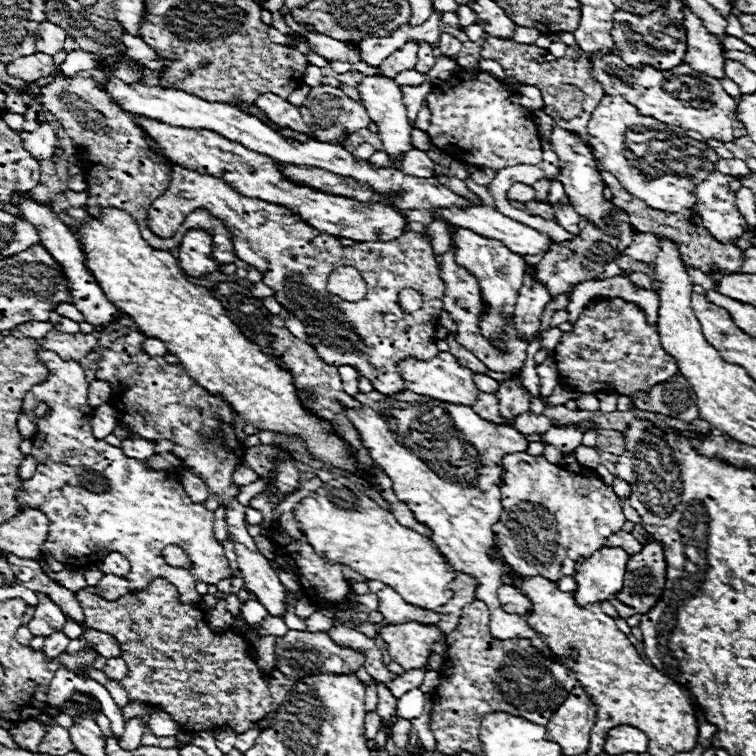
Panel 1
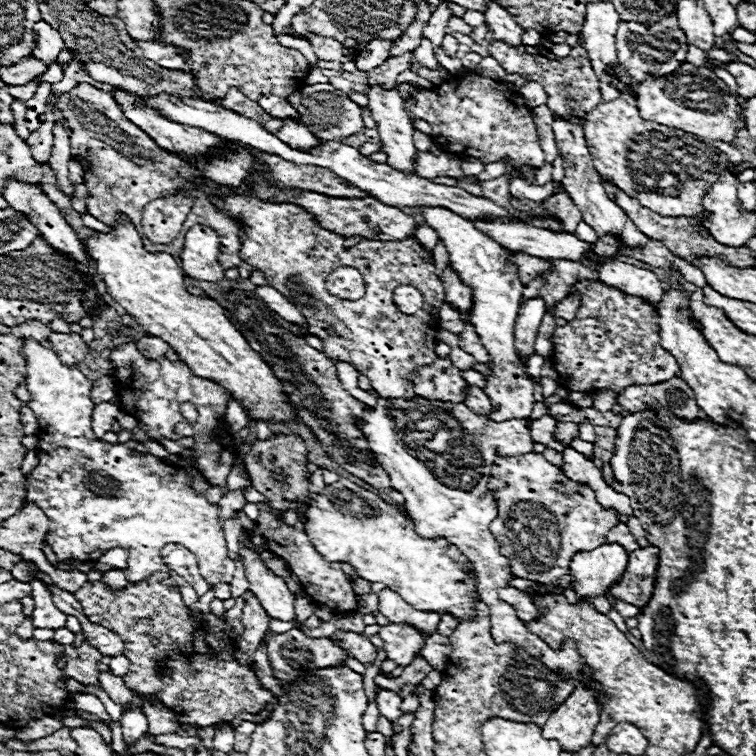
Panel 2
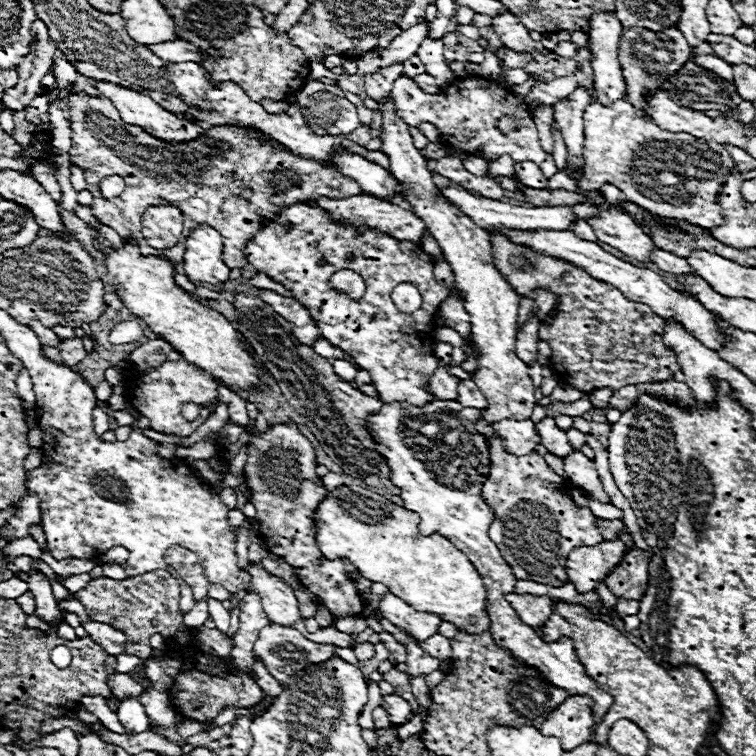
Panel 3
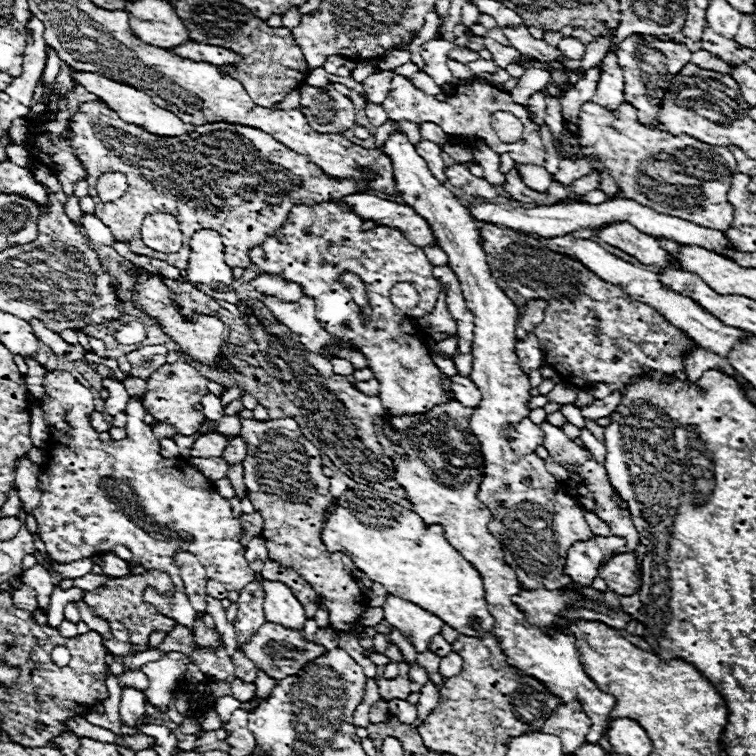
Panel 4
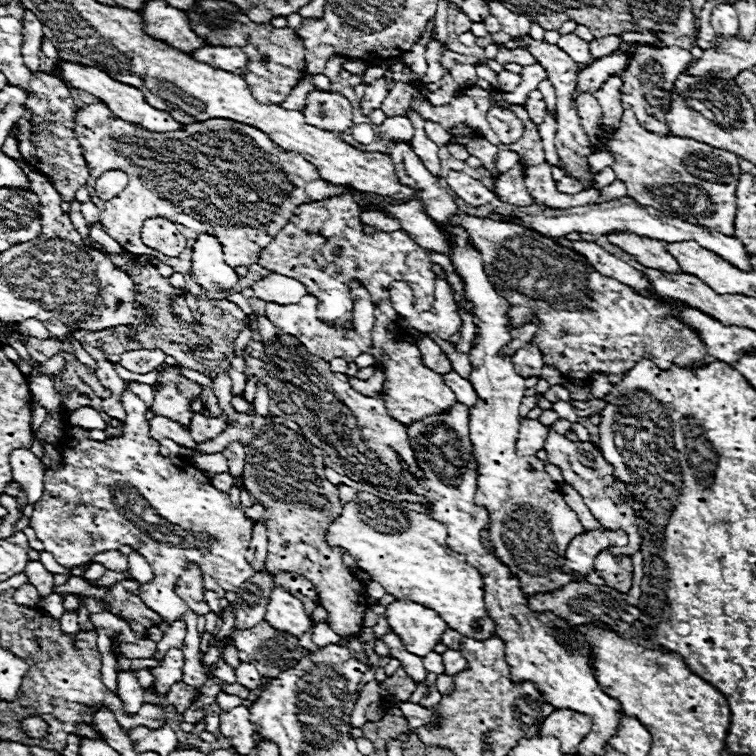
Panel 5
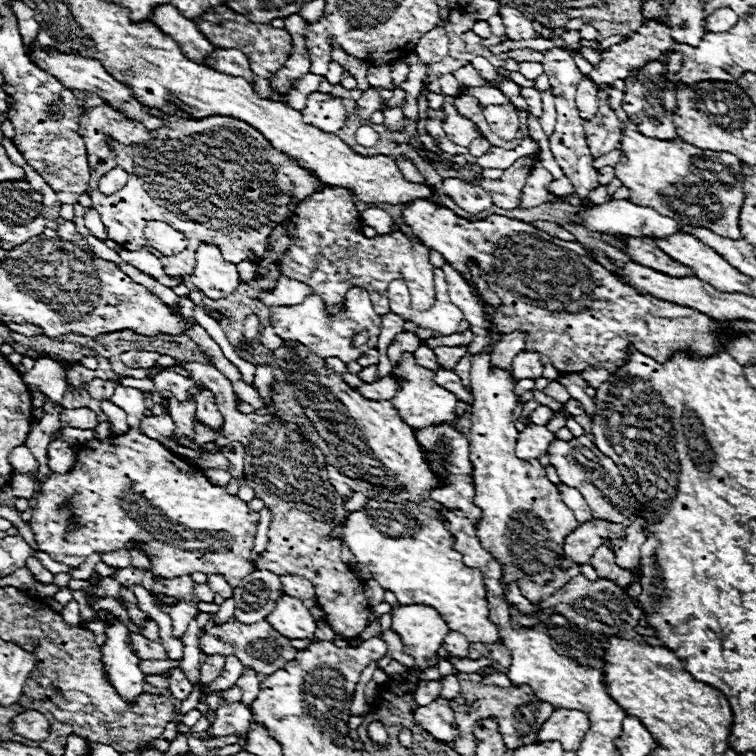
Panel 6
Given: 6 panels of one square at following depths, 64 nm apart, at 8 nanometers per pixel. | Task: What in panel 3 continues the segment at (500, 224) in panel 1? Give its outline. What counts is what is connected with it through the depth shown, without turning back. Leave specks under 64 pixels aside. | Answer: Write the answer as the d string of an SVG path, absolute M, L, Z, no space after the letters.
M510 230L506 234L510 240L518 242L518 244L526 244L532 250L546 254L546 256L554 256L554 258L562 258L568 260L576 266L582 266L590 276L614 284L620 292L624 292L626 296L630 296L630 300L642 300L644 304L650 304L650 308L654 308L654 312L658 312L658 316L666 318L666 320L674 320L678 324L682 324L692 336L698 336L698 340L702 340L702 344L706 344L708 348L714 348L718 352L718 348L722 348L722 344L726 344L726 332L722 332L722 328L716 326L714 314L708 312L700 302L696 302L690 296L684 296L678 290L672 290L660 274L648 270L648 268L640 268L640 270L632 270L636 266L608 254L606 250L602 250L596 242L588 242L582 240L578 236L574 236L572 232L540 232L540 230Z

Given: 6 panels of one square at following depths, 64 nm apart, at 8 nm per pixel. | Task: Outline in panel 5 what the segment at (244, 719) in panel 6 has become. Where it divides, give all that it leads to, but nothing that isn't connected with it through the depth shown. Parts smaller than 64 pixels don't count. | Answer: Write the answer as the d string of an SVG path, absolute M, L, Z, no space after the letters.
M236 706L228 712L220 712L220 728L218 732L232 742L238 754L250 754L254 748L254 730L250 724L250 712L246 706Z

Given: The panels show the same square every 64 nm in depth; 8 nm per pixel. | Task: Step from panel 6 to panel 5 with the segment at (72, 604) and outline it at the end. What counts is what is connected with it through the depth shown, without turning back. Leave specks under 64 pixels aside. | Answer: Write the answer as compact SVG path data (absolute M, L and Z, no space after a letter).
M66 610L66 612L62 614L60 624L62 624L62 630L64 630L64 632L70 632L70 634L80 630L80 626L78 626L78 614L76 614L76 612L70 612L70 610Z

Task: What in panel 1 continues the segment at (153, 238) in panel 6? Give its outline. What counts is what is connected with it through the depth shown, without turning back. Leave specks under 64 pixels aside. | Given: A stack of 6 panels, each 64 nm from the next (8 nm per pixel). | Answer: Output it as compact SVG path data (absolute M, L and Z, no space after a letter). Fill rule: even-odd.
M178 164L172 170L170 188L150 204L146 224L156 236L172 238L182 220L196 208L206 208L210 214L218 216L234 234L236 256L260 270L264 284L274 288L280 296L290 298L278 302L304 322L316 352L326 364L350 364L360 376L366 376L372 382L374 390L398 394L406 390L398 372L398 362L410 356L414 356L414 360L432 360L438 354L434 336L446 286L438 276L436 258L426 236L406 232L390 242L358 242L356 246L342 246L336 236L310 228L310 224L300 220L290 208L242 196L226 182ZM344 264L362 272L368 286L364 300L346 302L326 290L330 272ZM402 288L422 292L424 304L414 314L408 314L398 306L396 294Z

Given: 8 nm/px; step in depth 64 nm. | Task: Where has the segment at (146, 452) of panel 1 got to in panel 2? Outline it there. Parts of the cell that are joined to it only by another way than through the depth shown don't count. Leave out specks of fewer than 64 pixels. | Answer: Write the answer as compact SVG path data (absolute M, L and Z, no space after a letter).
M144 442L140 448L138 448L138 452L144 452L144 450L148 450L152 456L156 456L156 458L168 458L170 454L168 454L168 450L162 446L162 444L158 444L158 442Z

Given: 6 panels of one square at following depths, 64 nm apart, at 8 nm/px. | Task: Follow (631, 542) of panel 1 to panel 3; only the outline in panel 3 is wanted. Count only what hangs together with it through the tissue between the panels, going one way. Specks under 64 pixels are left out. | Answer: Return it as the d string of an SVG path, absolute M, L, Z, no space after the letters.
M596 518L596 524L600 526L602 538L604 538L604 540L616 538L616 532L622 528L622 522L620 522L620 520L604 520L604 518Z

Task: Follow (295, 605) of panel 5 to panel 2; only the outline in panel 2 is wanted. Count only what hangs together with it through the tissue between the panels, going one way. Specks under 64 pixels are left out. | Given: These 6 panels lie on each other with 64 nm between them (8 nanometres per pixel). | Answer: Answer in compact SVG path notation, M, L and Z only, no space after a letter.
M244 532L240 536L240 556L244 560L246 580L250 582L250 592L260 600L262 608L266 608L266 614L274 620L290 622L296 620L294 614L294 594L288 590L284 578L278 578L274 572L266 568L260 554L252 552L248 546L242 546Z

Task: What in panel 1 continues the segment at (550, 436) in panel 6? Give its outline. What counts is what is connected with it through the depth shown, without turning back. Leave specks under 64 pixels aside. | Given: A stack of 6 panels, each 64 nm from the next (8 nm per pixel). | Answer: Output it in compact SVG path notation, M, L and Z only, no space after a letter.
M370 392L370 394L358 394L356 400L362 402L360 410L346 412L354 428L360 432L364 446L368 448L372 460L390 476L392 488L396 496L408 504L412 510L414 518L420 524L426 524L432 530L432 542L436 548L446 556L446 560L456 568L458 572L464 572L468 576L474 576L478 580L478 594L476 598L486 602L490 608L490 632L494 638L508 640L508 638L530 638L534 648L542 652L544 656L550 656L550 660L558 660L550 648L538 638L538 632L534 632L526 620L518 614L508 614L504 612L502 604L496 598L496 590L502 586L502 576L504 576L504 560L494 554L490 556L488 552L494 548L494 534L492 534L492 524L498 522L502 506L500 506L500 472L502 464L500 458L506 454L514 452L526 452L528 450L528 440L514 428L514 424L490 424L488 420L482 420L470 406L462 404L448 404L440 400L430 400L428 396L420 396L414 392L402 392L402 394L392 394L392 396L382 396L380 392Z

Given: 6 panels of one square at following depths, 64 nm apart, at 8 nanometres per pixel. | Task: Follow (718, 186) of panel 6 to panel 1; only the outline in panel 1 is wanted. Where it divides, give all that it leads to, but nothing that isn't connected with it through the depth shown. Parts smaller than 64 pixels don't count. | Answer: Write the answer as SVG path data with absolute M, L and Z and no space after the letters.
M604 96L598 104L598 108L592 112L588 122L588 134L594 142L594 158L600 168L606 168L606 172L614 172L614 176L620 180L622 188L626 188L630 194L638 196L640 200L646 200L650 208L662 208L662 212L680 212L680 210L692 210L696 204L694 188L714 172L714 164L720 160L720 156L706 144L698 142L684 134L678 126L662 124L650 116L640 116L632 104L628 104L622 96Z

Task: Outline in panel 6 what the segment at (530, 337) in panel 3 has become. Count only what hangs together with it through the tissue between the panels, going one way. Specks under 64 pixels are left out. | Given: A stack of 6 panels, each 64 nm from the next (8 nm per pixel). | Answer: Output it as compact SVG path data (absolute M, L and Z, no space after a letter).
M520 352L516 358L514 358L514 376L518 378L518 380L522 380L522 378L532 378L532 380L536 380L536 378L540 378L542 376L542 362L540 362L540 358L538 358L538 354L536 352Z

